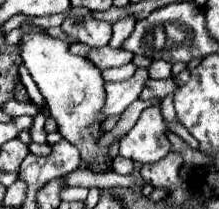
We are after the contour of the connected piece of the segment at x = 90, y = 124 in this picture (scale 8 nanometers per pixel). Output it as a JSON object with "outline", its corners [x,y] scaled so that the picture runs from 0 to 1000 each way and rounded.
{"outline":[[[100,120],[110,167],[91,187],[91,263],[110,282],[110,311],[128,321],[146,378],[164,388],[192,464],[210,474],[228,550],[265,589],[265,627],[301,675],[356,703],[365,761],[402,780],[402,809],[429,828],[484,828],[511,818],[511,770],[493,751],[493,703],[457,703],[447,675],[466,665],[466,522],[484,483],[475,435],[475,378],[457,359],[457,330],[429,321],[384,273],[329,263],[311,244],[311,206],[274,187],[237,187],[201,158],[183,158],[146,120]]]}

